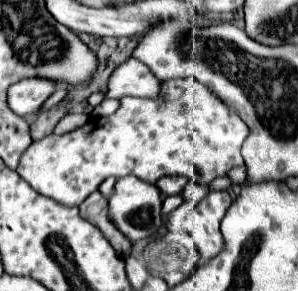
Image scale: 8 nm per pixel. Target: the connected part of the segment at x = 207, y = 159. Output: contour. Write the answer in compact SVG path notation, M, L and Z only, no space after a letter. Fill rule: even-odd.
M193 78L167 80L163 82L163 88L165 96L161 100L125 96L121 98L121 108L115 114L105 118L93 116L85 126L69 134L49 134L45 140L33 142L21 158L21 164L17 168L19 176L29 182L29 186L41 196L53 198L65 206L79 206L109 176L123 178L133 174L145 182L155 184L163 176L181 174L191 178L193 182L209 184L219 176L227 176L231 168L245 164L241 156L241 144L249 130L245 122L237 118L237 114L229 112L229 108L215 94L209 92L209 88L205 88L203 84L199 84L199 80Z

